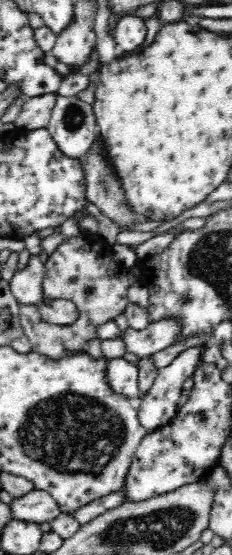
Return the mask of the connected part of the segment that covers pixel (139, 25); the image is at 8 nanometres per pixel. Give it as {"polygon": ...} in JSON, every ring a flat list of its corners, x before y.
{"polygon":[[140,16,121,18,115,24,114,40,121,52,134,52,146,44,148,26,146,19]]}

